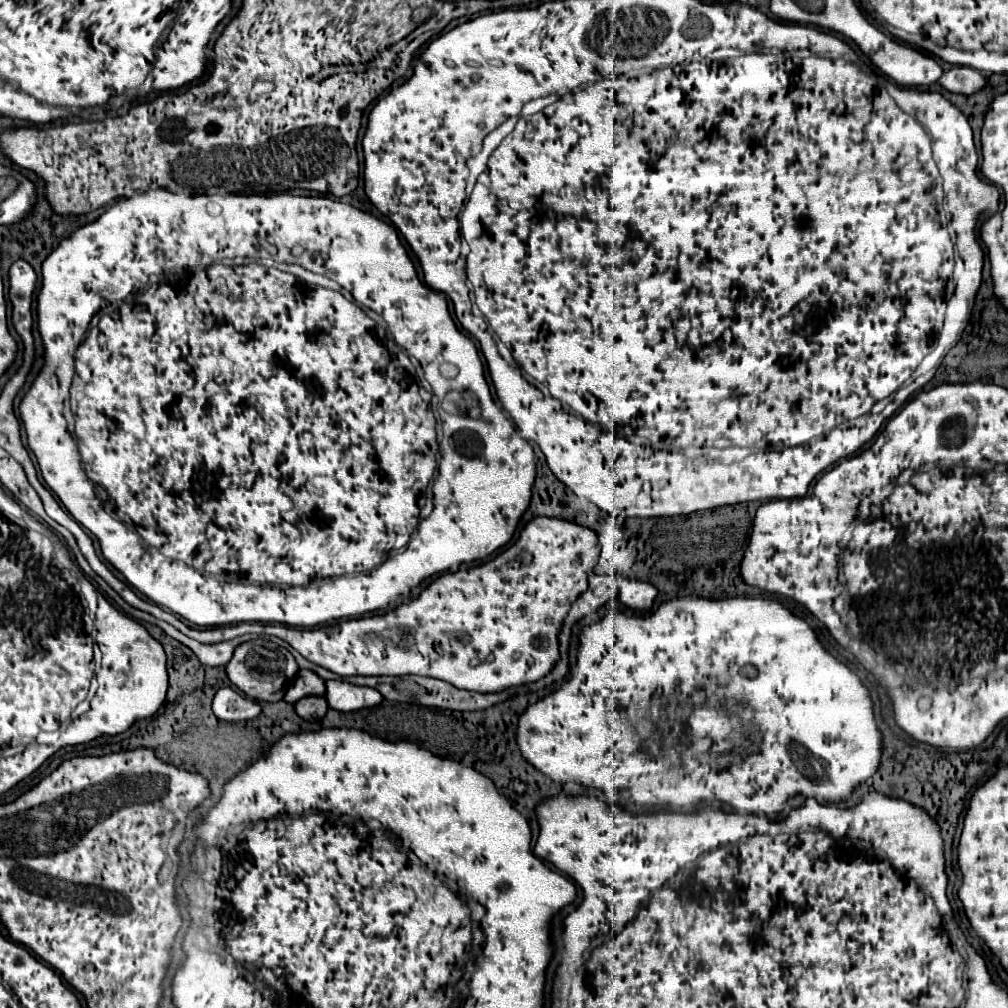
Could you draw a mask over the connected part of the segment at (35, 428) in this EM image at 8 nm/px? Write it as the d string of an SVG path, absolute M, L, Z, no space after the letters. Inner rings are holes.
M161 188L161 190L147 190L141 194L133 194L131 198L115 202L95 222L81 226L69 238L65 238L43 262L43 286L37 296L37 330L45 346L45 364L39 370L27 394L23 396L19 404L19 412L27 432L27 444L31 446L37 458L45 484L59 496L67 512L79 524L83 524L91 534L97 536L101 554L127 578L127 582L135 590L145 594L153 604L163 606L201 628L239 624L239 622L277 622L297 628L315 628L341 618L347 620L361 618L363 614L385 610L395 598L401 598L407 592L415 590L425 578L433 574L441 574L445 570L457 568L459 564L469 564L491 556L495 550L503 548L511 540L523 512L531 502L531 488L537 474L535 454L531 444L519 436L507 412L491 398L491 390L483 376L483 364L475 341L457 330L455 322L449 316L443 294L431 290L419 280L417 275L415 266L411 264L407 250L399 242L397 230L393 226L349 204L321 196L305 198L287 192L269 196L225 194L219 188L213 188L204 194L185 196ZM295 244L303 246L303 254L299 256L299 260L295 258L297 264L317 274L327 274L327 276L335 274L335 282L339 282L355 300L361 300L361 306L381 314L383 320L387 322L387 328L381 328L373 318L365 314L363 308L359 308L353 300L347 300L337 290L329 290L315 284L293 282L291 274L285 274L277 268L265 268L261 264L241 264L241 266L221 264L221 258L235 258L235 256L287 258L291 256L289 250ZM105 308L113 308L113 310L103 314L97 328L91 328L89 333L85 334L85 328L89 326L91 318ZM411 356L419 360L425 378L439 400L443 400L443 396L455 388L471 390L479 398L483 416L479 416L479 420L469 420L463 416L441 412L443 440L437 444L435 414L431 412L429 406L431 392L417 382ZM443 362L455 364L459 368L459 374L455 378L443 378L439 374L439 364ZM68 399L75 420L73 436L77 444L73 436L67 432L63 404ZM437 450L441 452L441 462L439 462L439 474L433 482L435 508L431 516L421 520L419 524L419 508L421 508L419 502L423 500L425 488L433 478L437 466L435 462ZM93 486L97 498L109 504L115 514L107 514L103 510L101 502L93 494ZM399 548L405 550L401 554L395 554L393 560L387 560L391 558L391 552Z

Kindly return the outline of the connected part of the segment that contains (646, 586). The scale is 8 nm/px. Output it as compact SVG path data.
M623 576L623 584L619 584L619 594L617 596L629 608L651 610L653 600L657 596L657 588L653 584L649 584L649 582Z

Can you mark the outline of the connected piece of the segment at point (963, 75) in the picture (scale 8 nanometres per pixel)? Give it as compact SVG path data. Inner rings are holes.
M953 68L941 76L941 86L949 92L961 92L961 94L975 94L985 88L987 78L981 76L977 70L971 68Z

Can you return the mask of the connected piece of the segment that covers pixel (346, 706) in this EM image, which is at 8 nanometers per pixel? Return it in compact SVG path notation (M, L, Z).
M325 680L325 700L329 708L341 710L341 712L353 712L369 706L377 706L383 698L377 690L355 686L341 680Z

